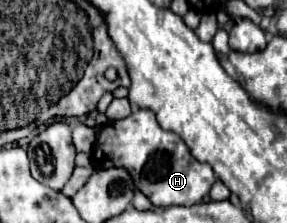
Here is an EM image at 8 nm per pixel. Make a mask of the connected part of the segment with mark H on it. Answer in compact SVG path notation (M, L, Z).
M148 108L134 110L128 118L102 126L92 158L98 166L124 166L134 180L134 186L148 196L154 206L192 206L202 202L216 174L208 164L200 164L188 150L182 138L162 130L156 114Z

